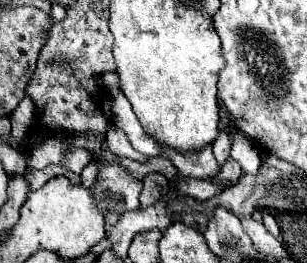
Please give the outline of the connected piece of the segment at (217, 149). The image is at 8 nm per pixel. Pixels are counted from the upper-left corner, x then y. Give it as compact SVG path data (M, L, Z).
M221 131L213 143L213 155L219 161L219 165L223 165L223 161L229 157L229 151L231 151L231 137L225 131Z

